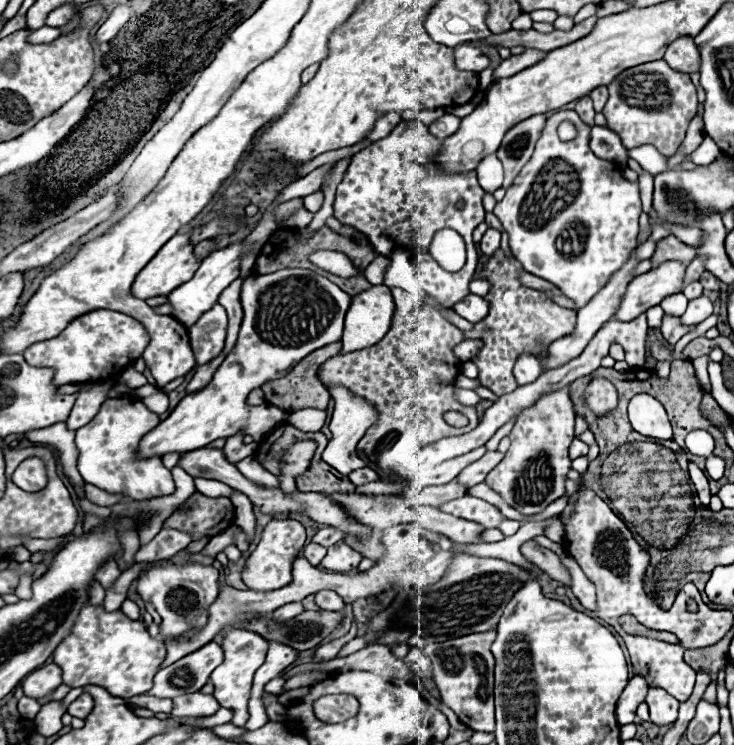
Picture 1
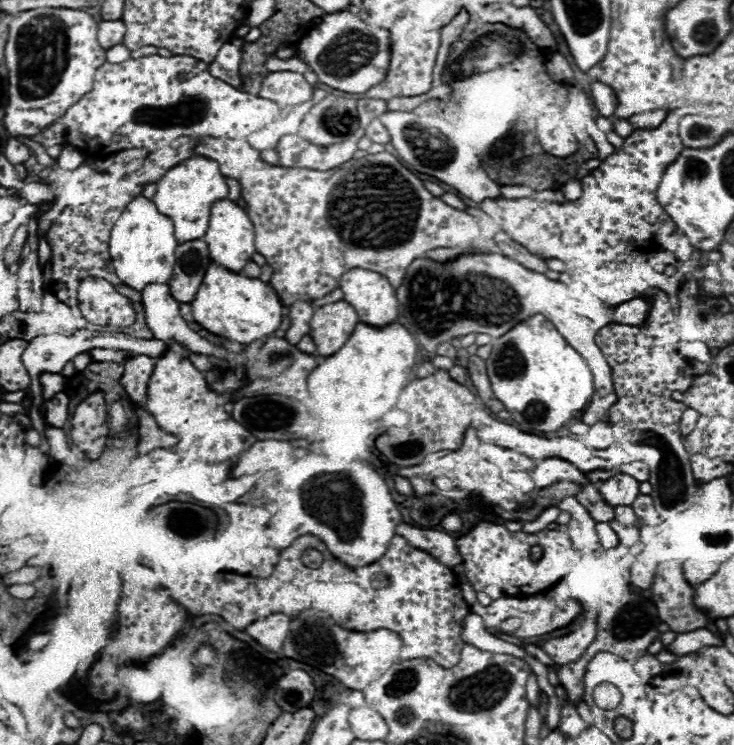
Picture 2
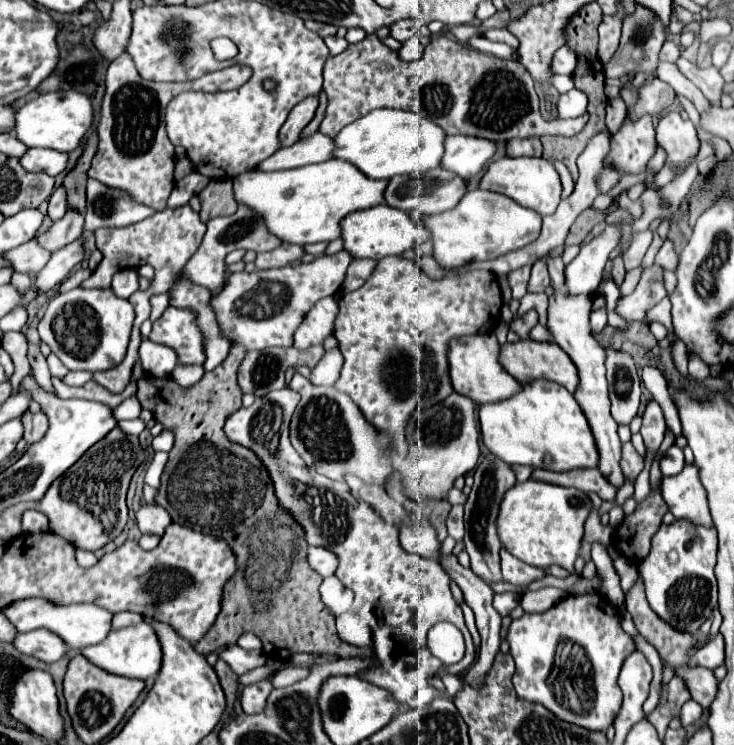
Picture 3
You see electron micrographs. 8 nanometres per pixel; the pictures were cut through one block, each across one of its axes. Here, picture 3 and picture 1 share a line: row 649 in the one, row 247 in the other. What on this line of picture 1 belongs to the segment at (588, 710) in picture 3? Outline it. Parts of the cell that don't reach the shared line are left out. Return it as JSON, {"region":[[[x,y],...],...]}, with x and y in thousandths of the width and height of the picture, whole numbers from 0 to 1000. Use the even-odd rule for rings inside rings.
{"region":[[[760,148],[752,153],[741,166],[725,212],[717,217],[700,247],[689,255],[689,263],[673,279],[673,287],[692,311],[692,328],[700,346],[717,365],[760,384],[768,397],[782,403],[782,416],[798,411],[828,381],[831,370],[842,365],[847,354],[853,354],[861,336],[869,330],[869,293],[875,285],[869,244],[856,244],[847,239],[847,228],[837,217],[812,212],[804,204],[801,191],[804,169],[796,166],[782,148]],[[771,161],[779,164],[787,177],[785,185],[774,191],[763,188],[757,177],[763,164]]]}

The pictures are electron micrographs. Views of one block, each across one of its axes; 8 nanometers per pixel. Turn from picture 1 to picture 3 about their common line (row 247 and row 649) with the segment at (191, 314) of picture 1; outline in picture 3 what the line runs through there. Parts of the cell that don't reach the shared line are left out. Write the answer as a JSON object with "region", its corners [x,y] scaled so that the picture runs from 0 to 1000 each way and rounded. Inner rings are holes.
{"region":[[[311,867],[302,878],[300,878],[302,886],[308,886],[313,891],[313,897],[327,907],[327,905],[335,905],[338,899],[343,897],[351,897],[361,891],[362,879],[357,872],[330,872],[327,867]]]}

